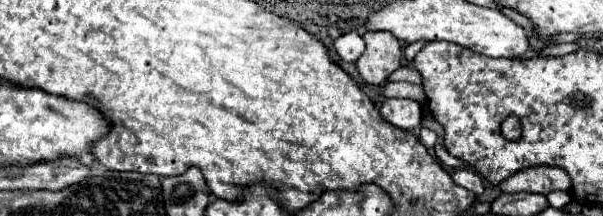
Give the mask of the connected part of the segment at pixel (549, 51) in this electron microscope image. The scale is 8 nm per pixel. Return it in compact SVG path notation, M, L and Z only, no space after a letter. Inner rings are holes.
M567 43L567 45L547 45L541 51L541 55L567 55L567 53L577 51L577 49L581 49L581 47L577 47L575 43Z

